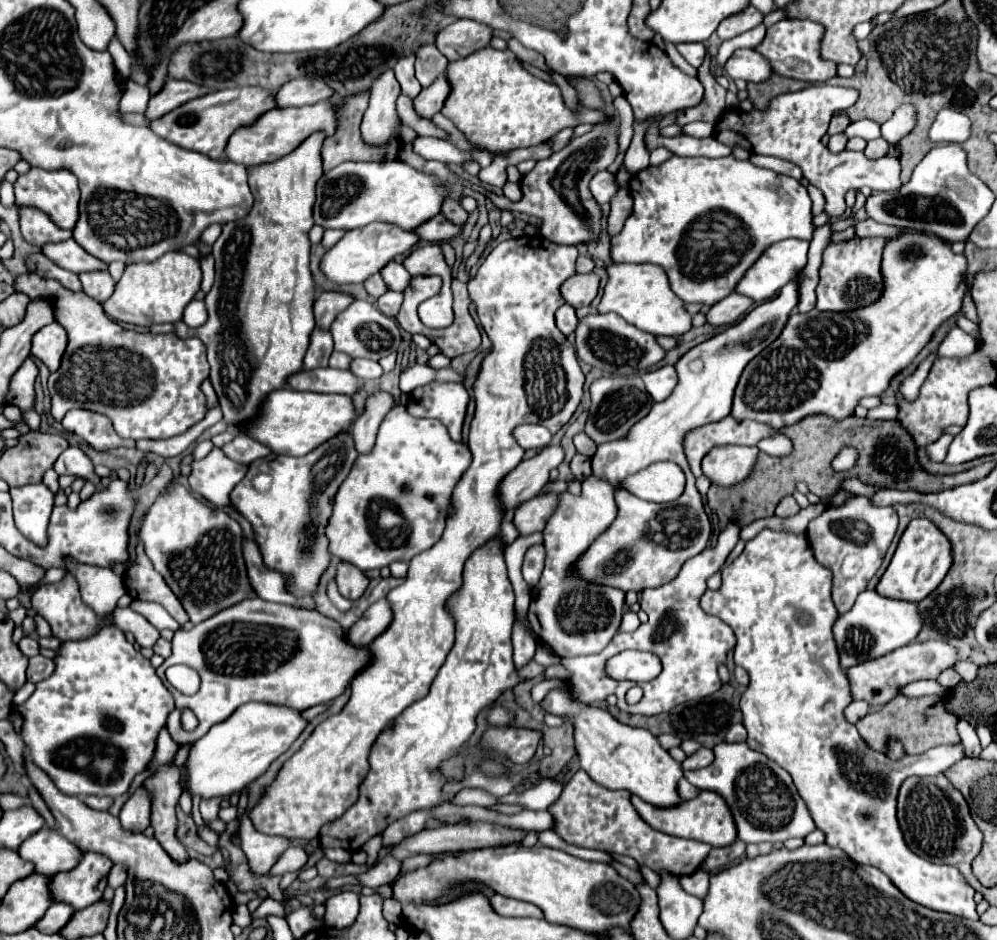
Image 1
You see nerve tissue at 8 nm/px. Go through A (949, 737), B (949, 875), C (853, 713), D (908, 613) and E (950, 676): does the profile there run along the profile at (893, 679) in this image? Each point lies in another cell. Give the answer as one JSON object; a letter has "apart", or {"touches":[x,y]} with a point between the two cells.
{"A":{"touches":[885,704]},"B":{"touches":[848,684]},"C":{"touches":[865,702]},"D":{"touches":[879,656]},"E":{"touches":[943,671]}}

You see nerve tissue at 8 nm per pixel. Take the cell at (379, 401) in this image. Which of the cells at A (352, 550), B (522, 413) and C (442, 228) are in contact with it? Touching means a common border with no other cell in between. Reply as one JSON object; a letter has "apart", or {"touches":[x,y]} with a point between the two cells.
{"A":{"touches":[377,431]},"B":"apart","C":"apart"}

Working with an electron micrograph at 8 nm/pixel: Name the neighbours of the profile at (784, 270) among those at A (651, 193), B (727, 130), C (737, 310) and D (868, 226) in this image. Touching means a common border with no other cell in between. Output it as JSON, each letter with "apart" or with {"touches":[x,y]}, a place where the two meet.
{"A":{"touches":[765,251]},"B":"apart","C":{"touches":[747,296]},"D":"apart"}

